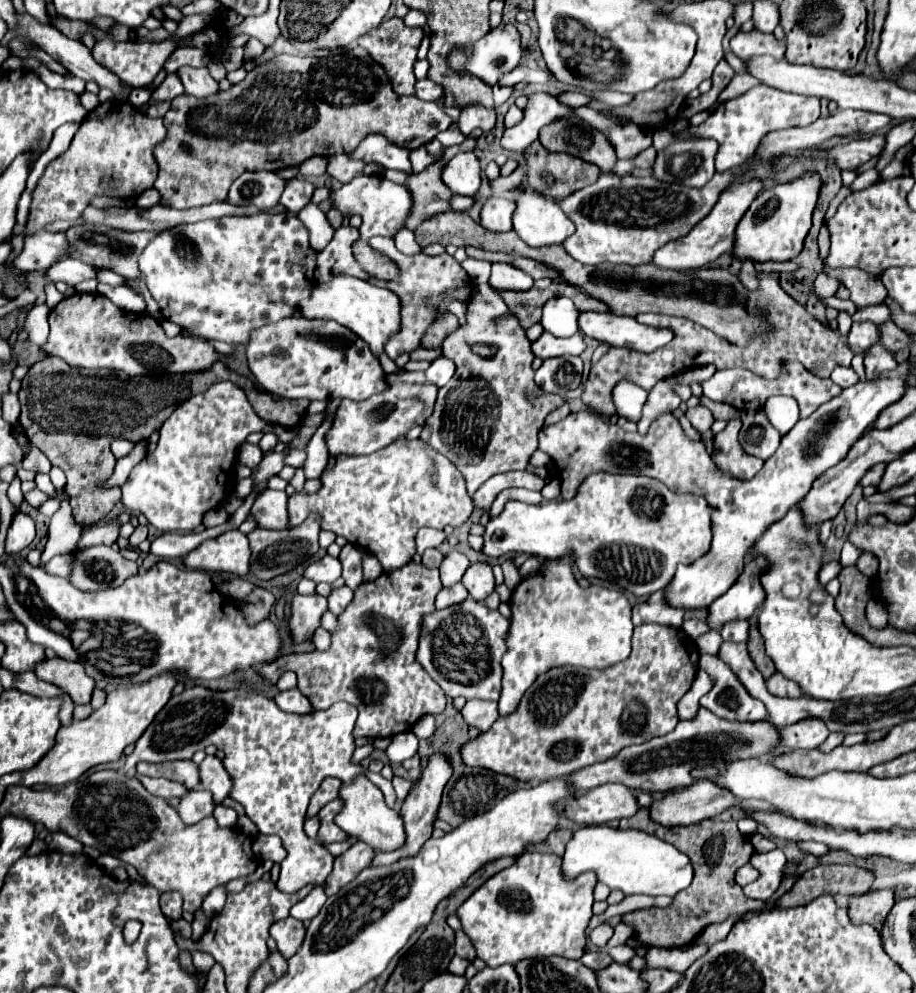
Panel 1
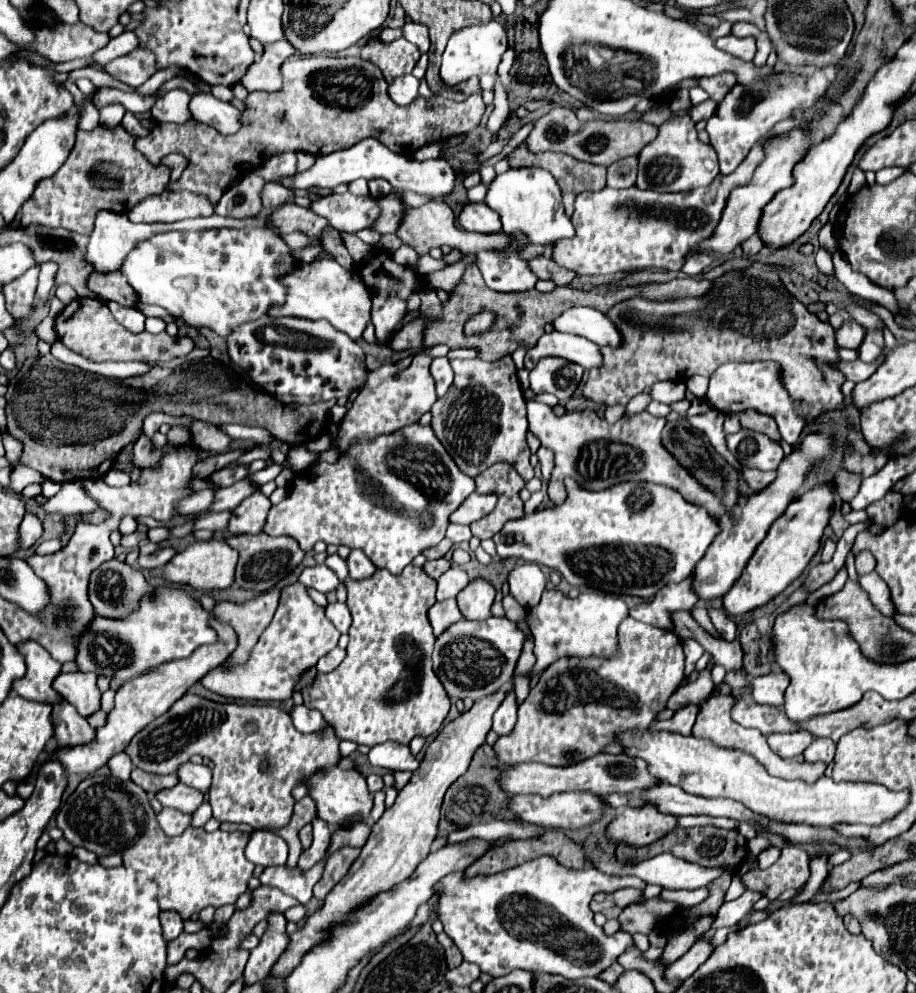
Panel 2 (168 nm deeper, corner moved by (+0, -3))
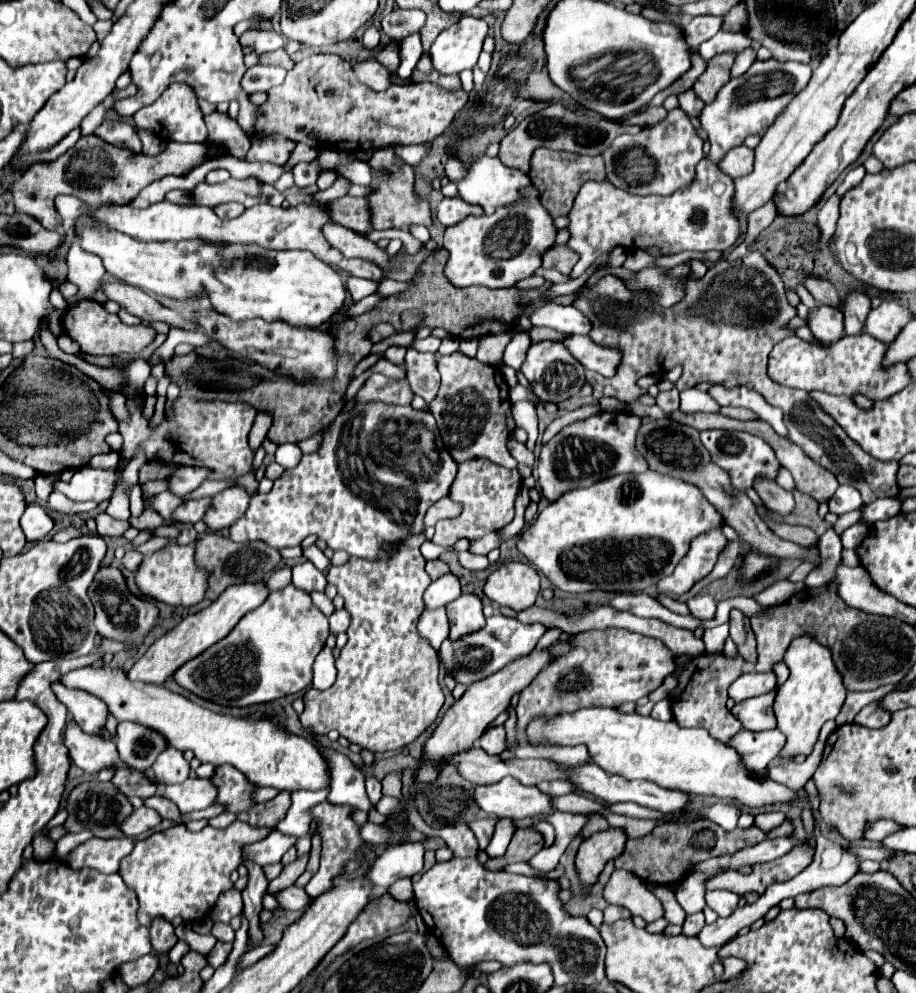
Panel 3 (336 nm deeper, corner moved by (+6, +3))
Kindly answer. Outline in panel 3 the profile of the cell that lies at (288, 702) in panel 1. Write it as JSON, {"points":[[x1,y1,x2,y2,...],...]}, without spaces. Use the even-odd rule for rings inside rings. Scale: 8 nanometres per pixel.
{"points":[[321,748,321,754,331,762,331,792,327,800,332,804,353,806,363,812,373,810,375,806,367,798,365,778,355,768,355,764,347,756,335,750],[359,806,365,806,365,808,359,808]]}

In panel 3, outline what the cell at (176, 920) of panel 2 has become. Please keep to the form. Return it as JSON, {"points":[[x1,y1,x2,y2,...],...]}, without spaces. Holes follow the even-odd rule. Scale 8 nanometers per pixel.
{"points":[[157,918,151,926,151,946,153,946,153,950,157,954,167,954,175,944,177,944,177,936,175,936,171,922]]}

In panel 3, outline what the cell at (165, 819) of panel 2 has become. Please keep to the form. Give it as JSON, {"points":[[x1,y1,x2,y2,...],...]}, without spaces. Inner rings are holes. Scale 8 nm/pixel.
{"points":[[141,806,127,820,123,820,123,824,119,828,121,828,123,836,139,836,139,834,155,828,159,822,161,822,161,816,155,810]]}

